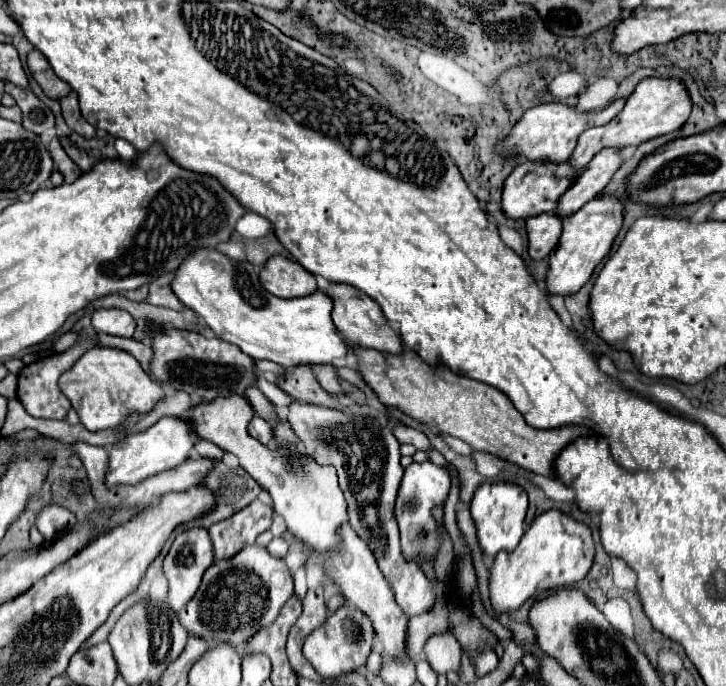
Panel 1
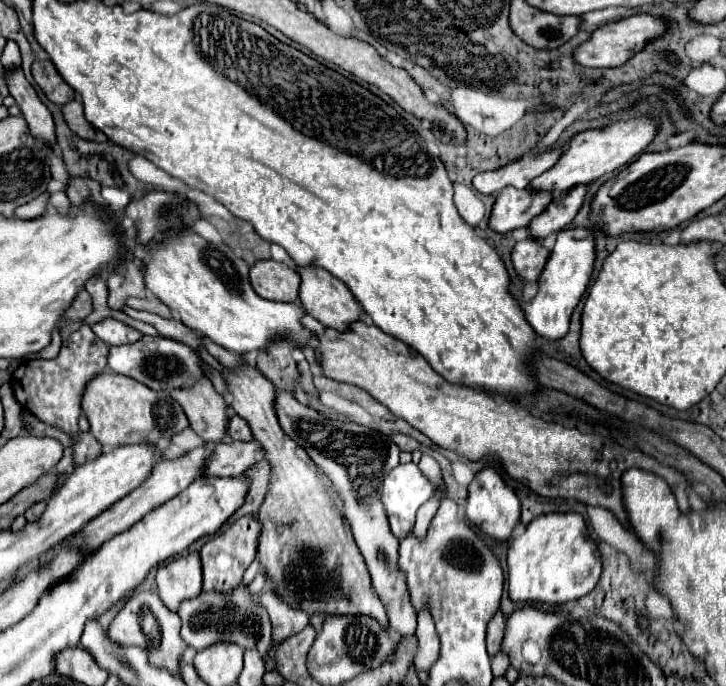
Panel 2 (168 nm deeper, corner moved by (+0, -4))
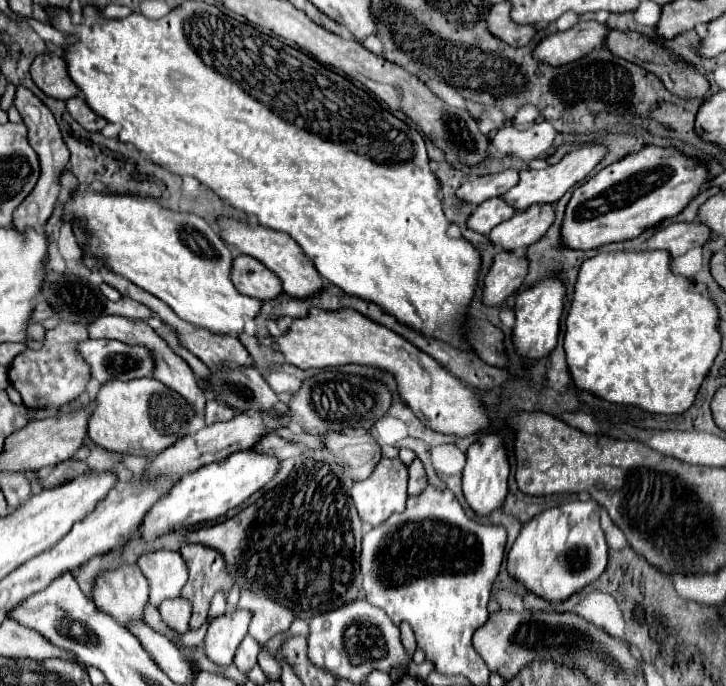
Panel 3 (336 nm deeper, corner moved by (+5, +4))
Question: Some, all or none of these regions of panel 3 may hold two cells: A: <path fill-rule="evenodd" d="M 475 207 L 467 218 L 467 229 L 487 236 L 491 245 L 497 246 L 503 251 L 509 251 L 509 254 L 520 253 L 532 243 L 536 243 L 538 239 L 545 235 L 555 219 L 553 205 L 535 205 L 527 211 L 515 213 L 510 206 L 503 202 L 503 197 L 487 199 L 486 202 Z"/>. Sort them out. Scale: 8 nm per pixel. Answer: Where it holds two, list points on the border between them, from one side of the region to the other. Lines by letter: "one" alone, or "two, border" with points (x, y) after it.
A: two, border (516, 213), (500, 222), (487, 236)

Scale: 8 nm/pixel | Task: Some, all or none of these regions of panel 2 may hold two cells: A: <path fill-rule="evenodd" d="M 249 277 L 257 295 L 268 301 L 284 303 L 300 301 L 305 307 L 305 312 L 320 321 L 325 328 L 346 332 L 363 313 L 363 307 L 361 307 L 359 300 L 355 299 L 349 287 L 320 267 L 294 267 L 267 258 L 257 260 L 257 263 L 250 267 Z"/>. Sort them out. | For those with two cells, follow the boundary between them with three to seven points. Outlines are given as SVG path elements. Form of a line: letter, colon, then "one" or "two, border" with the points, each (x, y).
A: two, border (295, 267), (300, 277), (299, 300)

